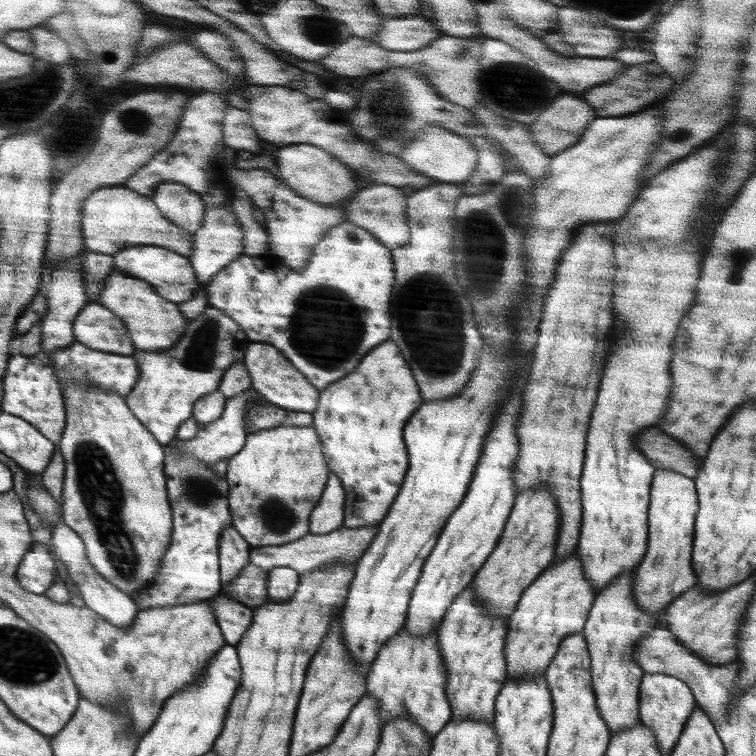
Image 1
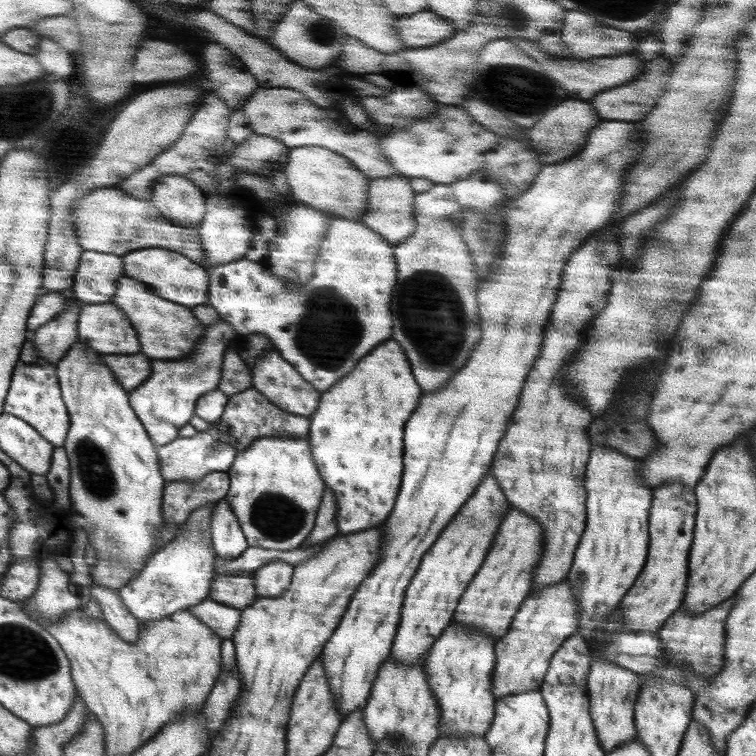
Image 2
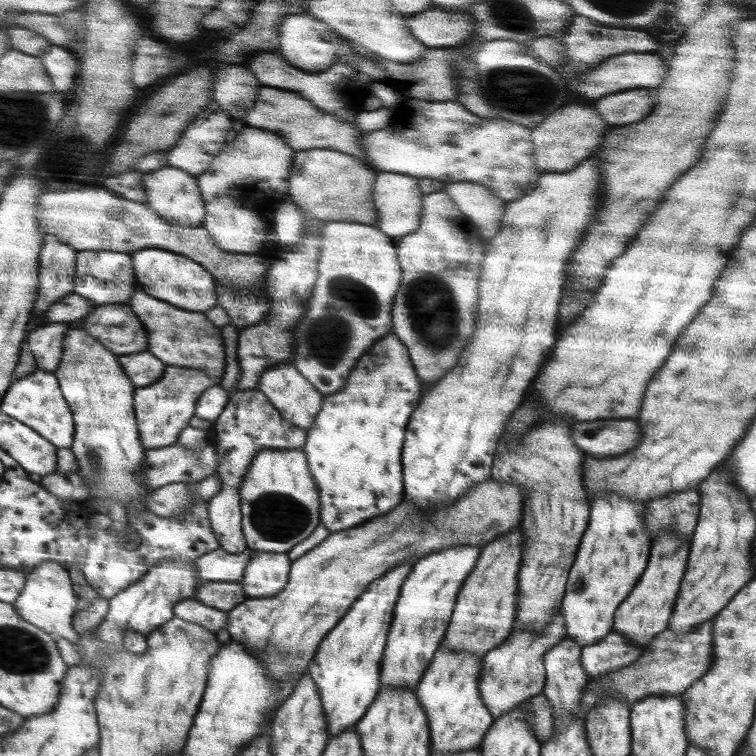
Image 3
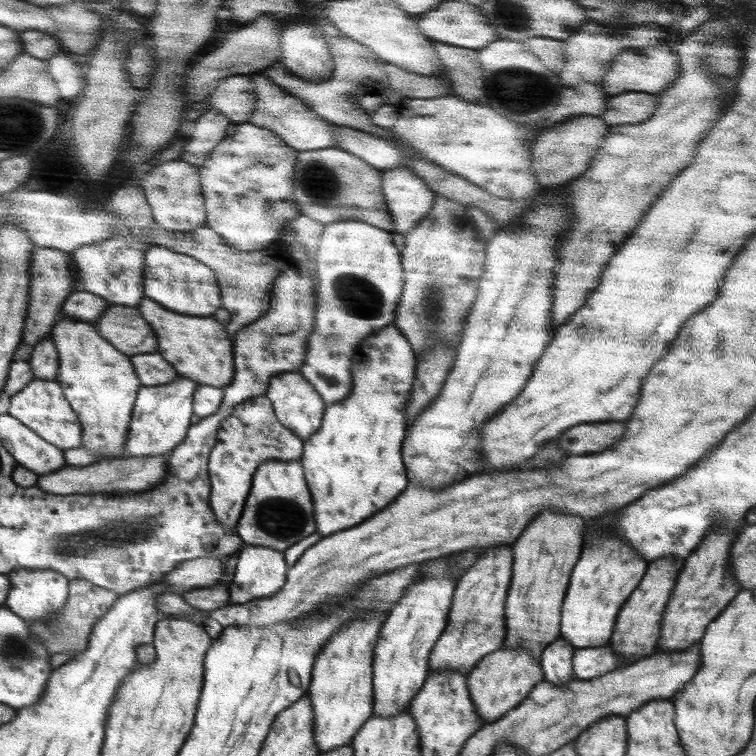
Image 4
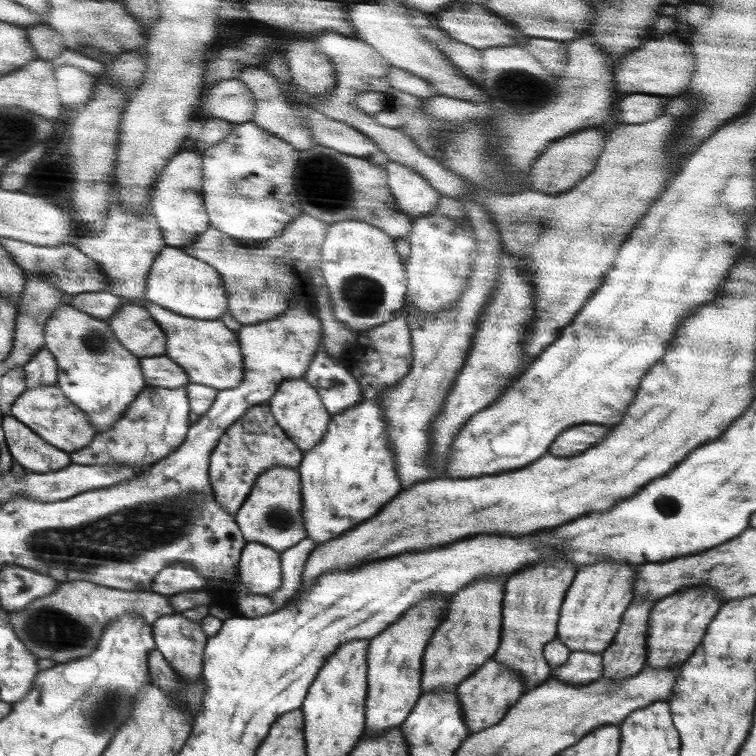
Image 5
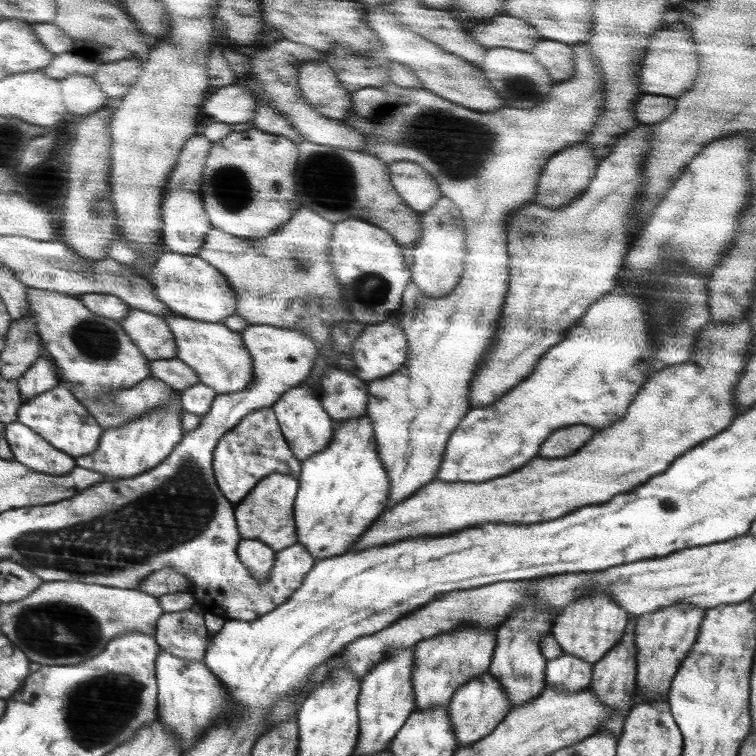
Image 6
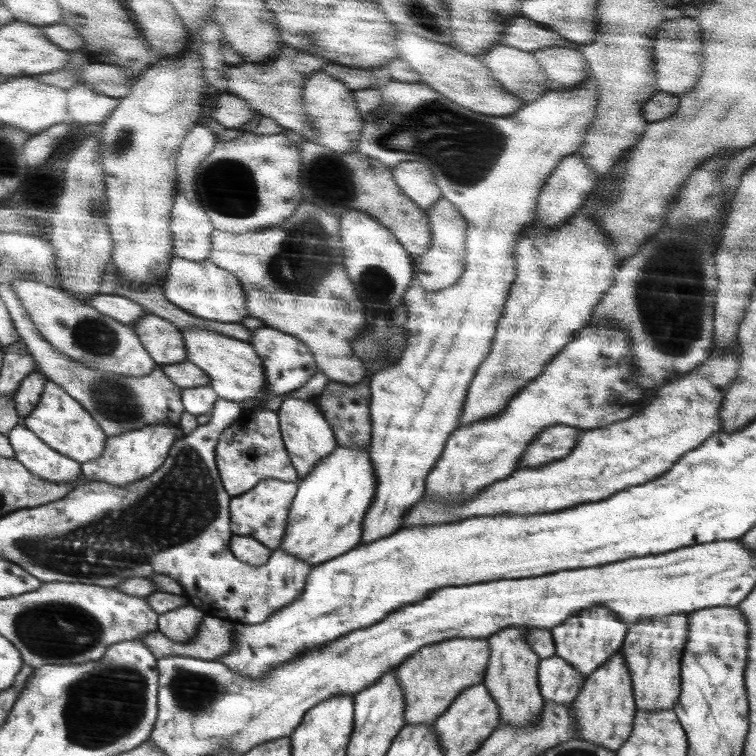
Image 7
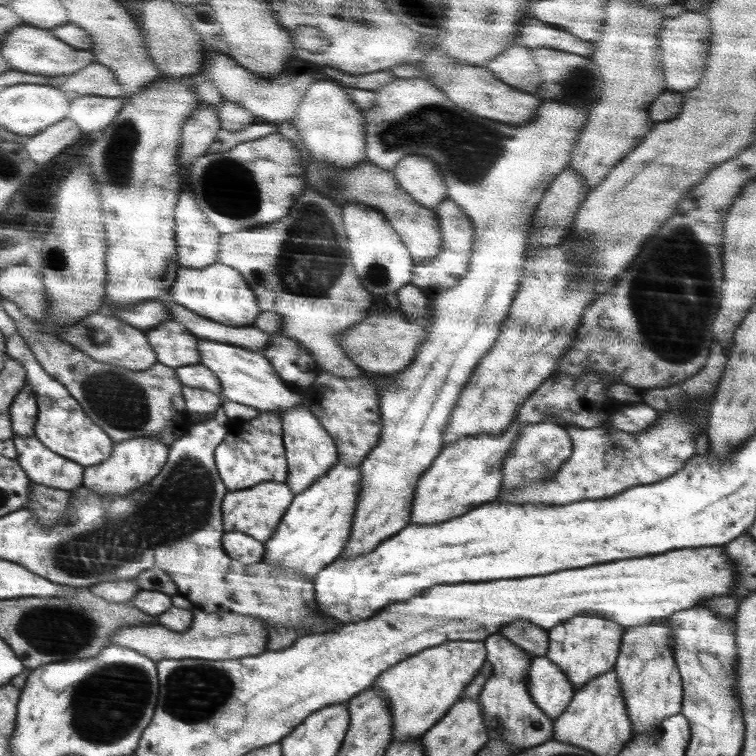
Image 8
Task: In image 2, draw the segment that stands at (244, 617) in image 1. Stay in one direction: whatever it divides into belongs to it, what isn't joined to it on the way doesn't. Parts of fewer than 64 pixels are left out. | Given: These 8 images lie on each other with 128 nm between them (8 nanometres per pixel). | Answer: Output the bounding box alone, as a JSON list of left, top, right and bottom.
[186,599,241,639]

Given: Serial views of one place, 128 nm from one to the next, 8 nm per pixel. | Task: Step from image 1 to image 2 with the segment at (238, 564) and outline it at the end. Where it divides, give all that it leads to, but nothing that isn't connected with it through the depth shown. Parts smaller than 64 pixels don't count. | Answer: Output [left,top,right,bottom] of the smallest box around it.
[211,500,250,560]

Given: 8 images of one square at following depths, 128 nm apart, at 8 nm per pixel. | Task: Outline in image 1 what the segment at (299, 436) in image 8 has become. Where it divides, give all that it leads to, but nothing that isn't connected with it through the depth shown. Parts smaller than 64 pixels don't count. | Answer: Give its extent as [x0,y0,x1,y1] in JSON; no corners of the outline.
[244,342,320,413]

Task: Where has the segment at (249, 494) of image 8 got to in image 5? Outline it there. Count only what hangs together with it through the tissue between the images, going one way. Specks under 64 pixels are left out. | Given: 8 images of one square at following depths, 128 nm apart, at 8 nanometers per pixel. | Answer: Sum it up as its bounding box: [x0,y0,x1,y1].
[234,467,307,553]

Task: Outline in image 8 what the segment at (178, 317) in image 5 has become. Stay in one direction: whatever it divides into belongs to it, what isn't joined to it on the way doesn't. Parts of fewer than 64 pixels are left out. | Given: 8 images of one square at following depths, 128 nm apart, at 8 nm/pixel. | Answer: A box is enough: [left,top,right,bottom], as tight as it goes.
[198,337,306,415]

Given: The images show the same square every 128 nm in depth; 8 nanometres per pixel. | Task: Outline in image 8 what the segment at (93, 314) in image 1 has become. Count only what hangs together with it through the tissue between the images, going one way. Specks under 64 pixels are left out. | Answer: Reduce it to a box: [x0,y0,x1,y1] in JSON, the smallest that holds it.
[146,319,201,369]

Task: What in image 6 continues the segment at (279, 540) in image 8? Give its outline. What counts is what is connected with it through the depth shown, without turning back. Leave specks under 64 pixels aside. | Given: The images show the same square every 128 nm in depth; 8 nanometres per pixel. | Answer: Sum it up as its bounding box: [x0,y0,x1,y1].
[294,414,390,560]

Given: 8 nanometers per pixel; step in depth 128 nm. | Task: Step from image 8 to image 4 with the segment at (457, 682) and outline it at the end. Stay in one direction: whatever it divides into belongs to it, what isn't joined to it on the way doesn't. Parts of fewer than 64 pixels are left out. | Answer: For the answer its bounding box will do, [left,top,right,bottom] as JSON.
[429,546,513,674]

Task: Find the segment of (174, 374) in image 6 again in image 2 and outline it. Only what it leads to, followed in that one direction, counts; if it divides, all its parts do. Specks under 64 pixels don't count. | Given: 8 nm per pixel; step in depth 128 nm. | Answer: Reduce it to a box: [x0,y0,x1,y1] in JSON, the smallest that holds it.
[102,352,154,393]

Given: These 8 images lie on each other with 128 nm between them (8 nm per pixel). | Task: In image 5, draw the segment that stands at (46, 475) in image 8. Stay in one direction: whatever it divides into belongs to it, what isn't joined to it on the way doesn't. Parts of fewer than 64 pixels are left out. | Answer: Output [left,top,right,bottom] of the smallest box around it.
[4,416,72,473]

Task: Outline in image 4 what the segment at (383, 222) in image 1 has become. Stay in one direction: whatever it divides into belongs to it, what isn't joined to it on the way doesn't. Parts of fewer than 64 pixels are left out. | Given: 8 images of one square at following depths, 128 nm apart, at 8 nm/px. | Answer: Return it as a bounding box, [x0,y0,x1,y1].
[382,167,437,234]

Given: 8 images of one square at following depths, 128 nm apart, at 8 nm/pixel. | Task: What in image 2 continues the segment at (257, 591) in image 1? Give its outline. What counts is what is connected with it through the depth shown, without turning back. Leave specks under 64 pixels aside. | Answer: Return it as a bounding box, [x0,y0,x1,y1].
[209,572,258,610]

